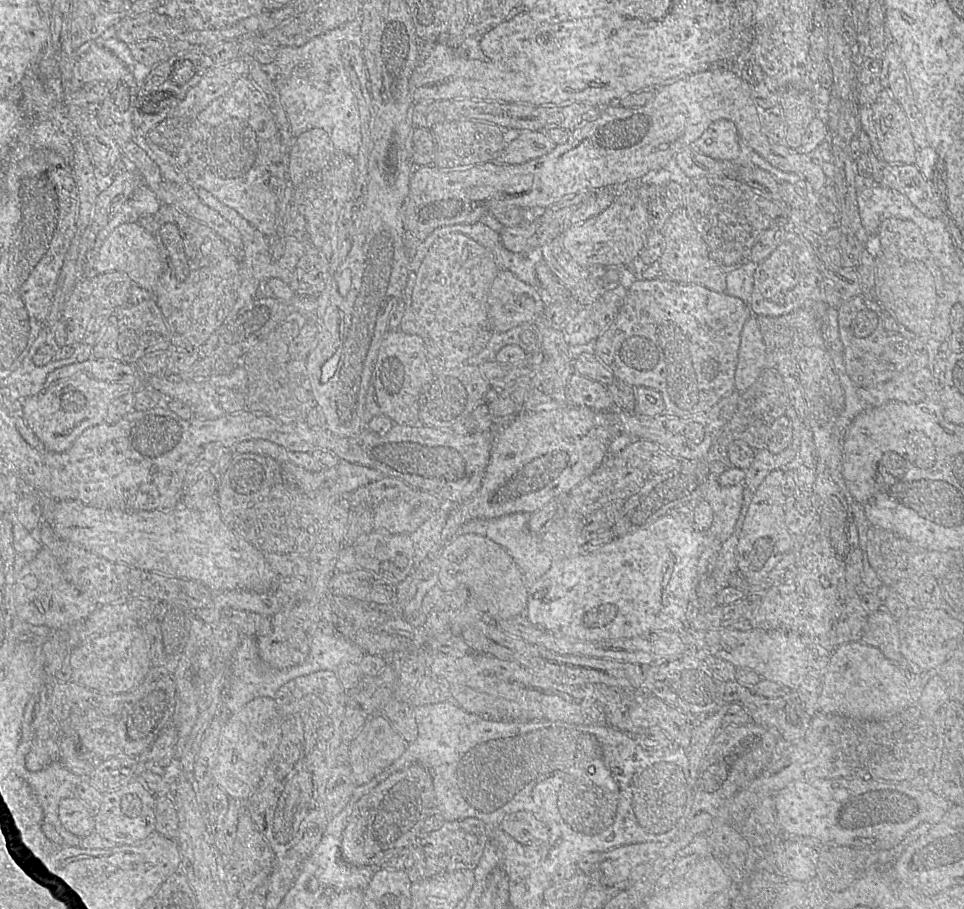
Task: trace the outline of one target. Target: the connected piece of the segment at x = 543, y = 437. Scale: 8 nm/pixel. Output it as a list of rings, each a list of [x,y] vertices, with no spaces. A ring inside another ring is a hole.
[[[568,405],[566,407],[557,407],[556,409],[553,409],[553,410],[522,411],[519,414],[517,414],[512,419],[512,421],[510,422],[510,424],[508,426],[503,428],[501,431],[497,431],[495,433],[495,437],[494,437],[494,441],[493,441],[493,445],[492,445],[492,449],[491,449],[491,454],[490,454],[490,459],[489,459],[487,467],[485,469],[483,479],[482,479],[482,483],[481,483],[481,487],[478,490],[478,492],[475,494],[475,496],[470,501],[468,501],[468,502],[466,502],[462,505],[454,505],[451,508],[450,514],[460,514],[463,518],[463,523],[464,523],[466,520],[469,520],[471,518],[486,518],[486,519],[489,519],[489,518],[496,518],[496,517],[499,517],[499,516],[502,516],[502,515],[505,515],[505,514],[515,513],[515,512],[532,513],[532,512],[535,512],[535,511],[541,509],[546,504],[548,504],[552,501],[559,501],[562,497],[566,496],[575,486],[577,486],[586,477],[591,475],[601,465],[601,463],[603,462],[606,454],[609,452],[609,445],[610,445],[611,441],[613,440],[614,436],[619,434],[619,433],[613,432],[611,429],[608,428],[608,419],[604,418],[606,416],[604,411],[611,411],[611,410],[596,411],[596,410],[593,410],[591,408],[588,408],[588,407],[579,407],[579,406],[576,406],[576,405]]]

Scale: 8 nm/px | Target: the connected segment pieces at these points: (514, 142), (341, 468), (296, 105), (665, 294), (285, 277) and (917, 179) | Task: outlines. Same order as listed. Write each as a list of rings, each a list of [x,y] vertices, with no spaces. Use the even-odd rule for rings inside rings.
[[[542,130],[516,133],[495,160],[497,163],[522,164],[551,152],[556,144]]]
[[[342,460],[337,466],[339,498],[342,493],[352,492],[364,485],[386,477],[379,470]]]
[[[361,12],[344,25],[313,37],[301,46],[283,46],[273,62],[273,79],[296,139],[309,129],[325,131],[336,151],[353,158],[362,142],[360,114],[350,79],[349,43],[361,47]]]
[[[665,278],[638,279],[628,289],[628,295],[624,306],[613,323],[595,340],[594,353],[606,365],[616,379],[622,380],[628,385],[647,387],[658,391],[664,401],[665,413],[671,417],[689,417],[710,410],[723,397],[735,391],[735,370],[738,363],[738,352],[741,343],[741,334],[746,321],[754,316],[748,304],[737,297],[726,293],[718,293],[698,284],[681,284]]]
[[[195,186],[200,199],[217,210],[227,221],[229,221],[241,234],[242,248],[230,246],[231,253],[237,258],[240,263],[241,286],[239,295],[234,308],[228,317],[234,317],[235,314],[246,304],[250,303],[257,296],[257,289],[261,281],[267,281],[271,277],[278,277],[289,284],[293,279],[294,270],[299,259],[305,252],[308,242],[301,242],[289,235],[285,237],[284,253],[278,260],[273,260],[271,257],[271,248],[269,246],[269,237],[263,234],[255,226],[253,226],[245,217],[237,210],[228,206],[213,193],[203,187]]]
[[[890,164],[882,167],[881,184],[905,194],[923,214],[942,219],[945,201],[916,164]]]

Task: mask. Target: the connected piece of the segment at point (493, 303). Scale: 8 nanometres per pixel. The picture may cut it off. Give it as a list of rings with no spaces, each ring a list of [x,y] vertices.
[[[506,269],[497,273],[488,296],[488,315],[493,331],[506,332],[525,322],[533,322],[544,307],[544,296],[539,289],[520,280],[515,274]]]

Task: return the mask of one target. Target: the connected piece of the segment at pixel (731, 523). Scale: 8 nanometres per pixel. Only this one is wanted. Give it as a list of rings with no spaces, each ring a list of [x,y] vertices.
[[[718,481],[706,492],[706,499],[713,510],[710,532],[721,542],[726,541],[735,531],[743,504],[743,484],[720,486]]]

